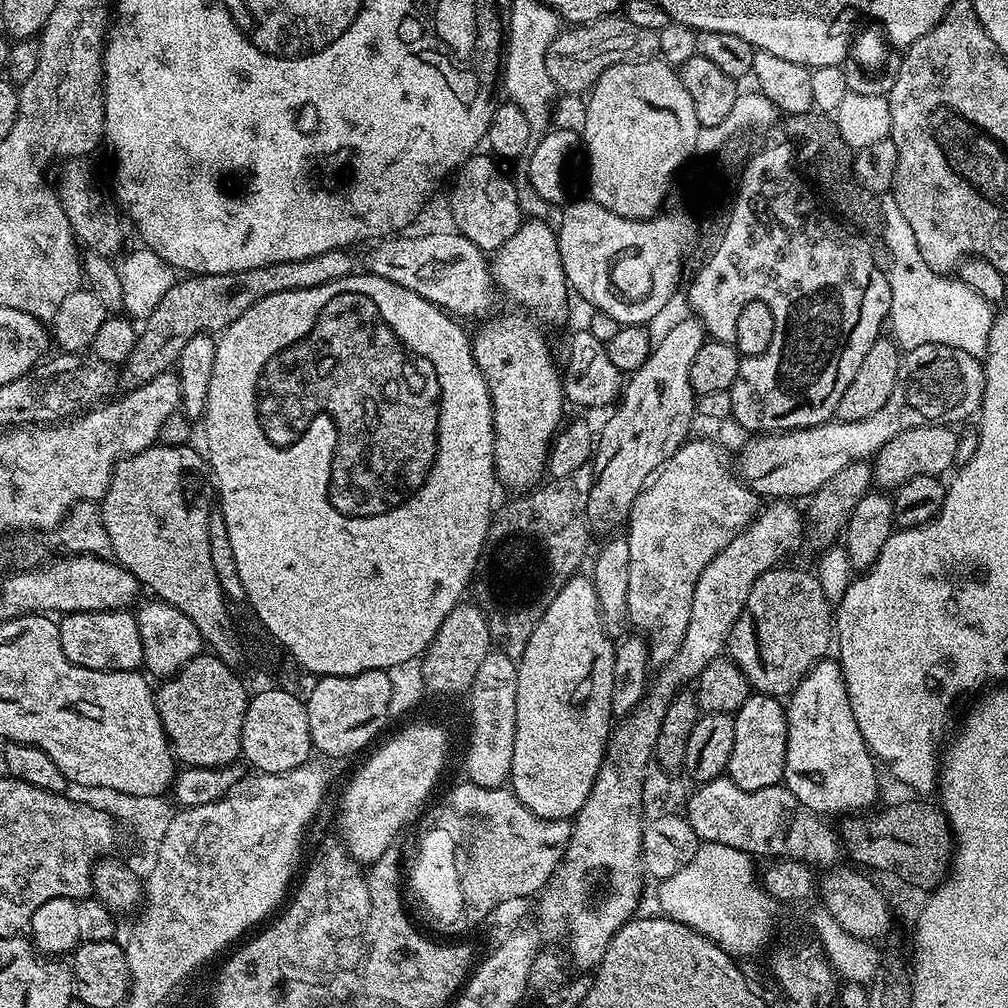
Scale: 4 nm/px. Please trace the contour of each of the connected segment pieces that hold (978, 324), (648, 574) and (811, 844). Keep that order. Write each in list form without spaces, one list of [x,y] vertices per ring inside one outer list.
[[[891,199],[886,201],[884,212],[887,212],[888,244],[891,245],[895,261],[892,271],[892,286],[890,287],[891,291],[895,292],[895,305],[890,313],[890,328],[892,324],[893,332],[891,335],[894,337],[895,343],[904,350],[927,344],[941,344],[957,348],[977,358],[985,356],[988,352],[988,339],[994,319],[993,305],[986,298],[982,298],[982,294],[970,290],[970,286],[963,284],[959,278],[935,272],[933,268],[926,266],[926,262],[918,250],[918,242],[914,242],[914,230],[910,230],[906,218],[902,218],[898,206]]]
[[[689,438],[684,441],[678,451],[668,459],[667,464],[655,473],[654,479],[645,487],[640,496],[632,504],[631,513],[626,521],[626,535],[628,537],[628,545],[630,546],[630,590],[626,593],[626,606],[628,607],[628,624],[631,625],[639,635],[643,636],[648,645],[648,658],[653,665],[663,666],[669,664],[674,658],[674,654],[678,654],[678,650],[682,646],[682,638],[686,634],[686,626],[690,626],[690,610],[694,606],[694,586],[698,586],[698,578],[702,574],[702,570],[706,570],[706,566],[713,558],[719,554],[726,546],[730,546],[740,531],[750,523],[760,511],[762,507],[761,497],[757,496],[752,489],[744,485],[744,481],[739,475],[728,465],[728,456],[715,444],[712,440],[695,440]]]
[[[723,776],[708,780],[707,783],[699,785],[695,790],[693,795],[691,793],[687,797],[684,810],[691,828],[703,843],[731,846],[754,858],[772,856],[770,858],[800,861],[816,870],[818,868],[827,870],[839,865],[845,859],[844,846],[833,825],[831,828],[828,825],[831,823],[827,819],[821,818],[817,813],[804,807],[801,800],[783,783],[766,786],[762,790],[748,791],[743,790],[727,776]]]

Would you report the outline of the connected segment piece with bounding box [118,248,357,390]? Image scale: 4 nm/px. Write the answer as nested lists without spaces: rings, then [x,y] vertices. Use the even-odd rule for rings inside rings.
[[[335,248],[326,254],[318,254],[305,260],[267,264],[245,272],[227,272],[213,276],[192,274],[187,278],[177,279],[170,290],[162,294],[162,302],[158,302],[155,310],[143,321],[134,350],[119,369],[119,383],[131,390],[150,382],[158,374],[169,371],[177,363],[190,338],[204,333],[219,333],[262,298],[273,296],[276,292],[317,288],[353,275],[357,268],[352,254],[343,248]]]

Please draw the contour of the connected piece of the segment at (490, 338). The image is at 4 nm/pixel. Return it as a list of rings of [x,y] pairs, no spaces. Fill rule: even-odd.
[[[525,219],[520,228],[501,248],[496,249],[490,260],[492,279],[499,291],[508,300],[513,300],[520,308],[528,312],[508,312],[497,320],[488,318],[471,337],[472,357],[486,378],[486,386],[492,399],[492,418],[494,428],[494,462],[496,478],[508,488],[532,490],[541,483],[548,463],[548,449],[562,428],[560,419],[566,409],[562,372],[556,369],[556,360],[552,357],[552,348],[540,330],[540,324],[552,324],[560,320],[567,310],[567,298],[570,285],[566,270],[562,266],[562,254],[556,241],[556,232],[543,219]]]

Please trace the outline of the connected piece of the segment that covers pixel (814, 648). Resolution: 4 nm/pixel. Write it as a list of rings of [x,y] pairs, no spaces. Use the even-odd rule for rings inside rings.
[[[777,566],[775,568],[771,568],[769,572],[764,572],[754,582],[754,586],[746,598],[746,606],[742,610],[742,614],[738,618],[738,622],[734,622],[734,626],[728,635],[728,642],[726,645],[727,655],[738,665],[738,667],[740,667],[742,674],[746,674],[749,685],[751,685],[757,693],[765,696],[775,696],[777,698],[791,697],[792,691],[799,686],[804,675],[807,674],[813,666],[820,663],[821,660],[825,659],[825,657],[829,655],[828,647],[833,647],[834,644],[834,608],[833,605],[829,603],[826,595],[823,594],[815,571],[808,570],[808,572],[803,572],[800,568],[784,567],[785,566]]]

